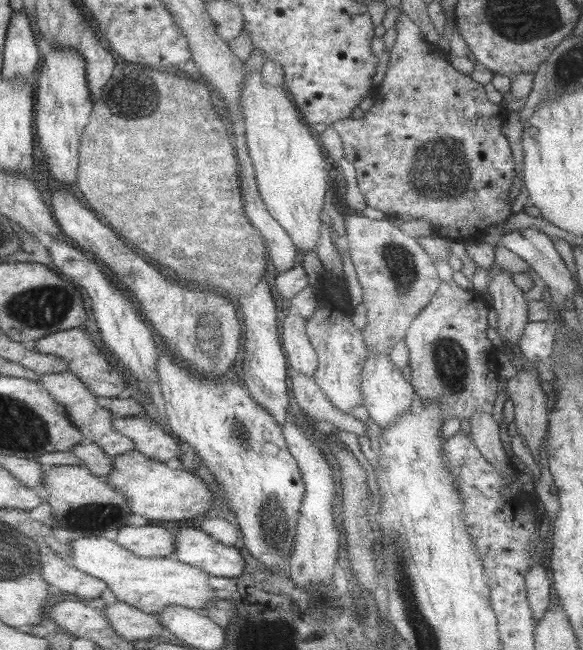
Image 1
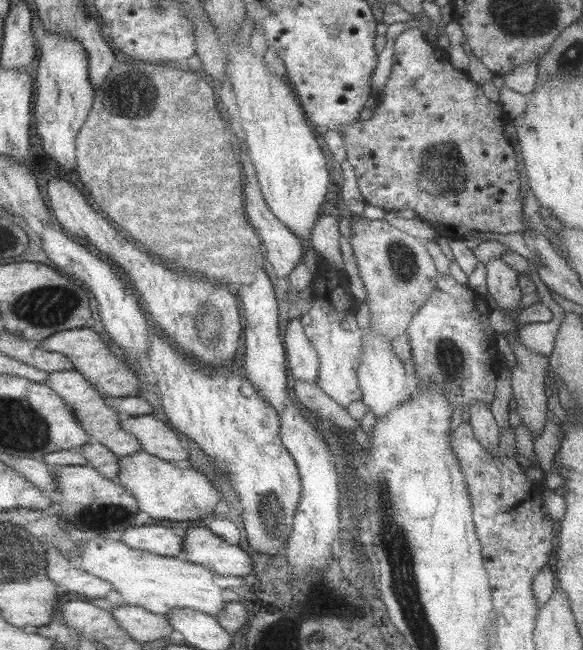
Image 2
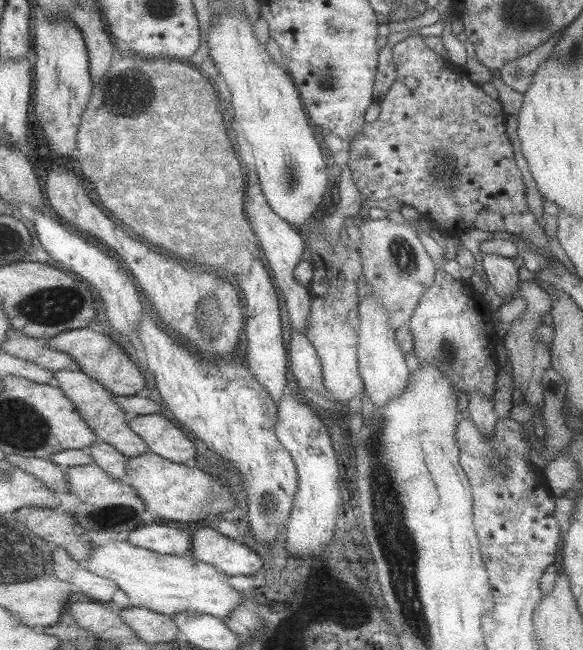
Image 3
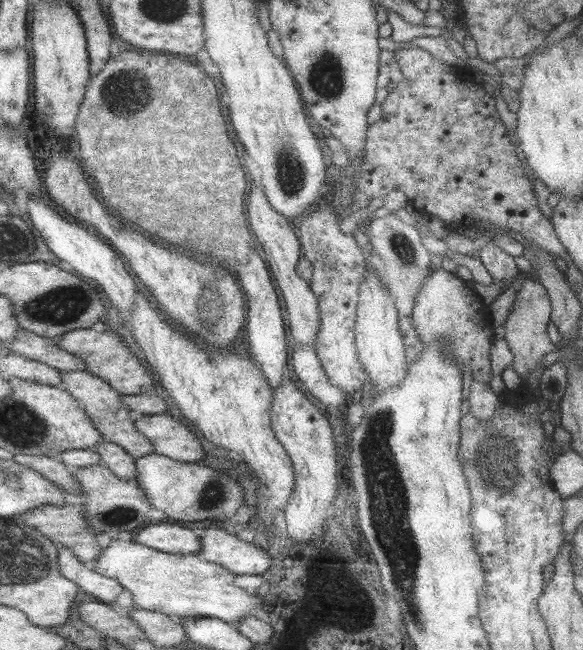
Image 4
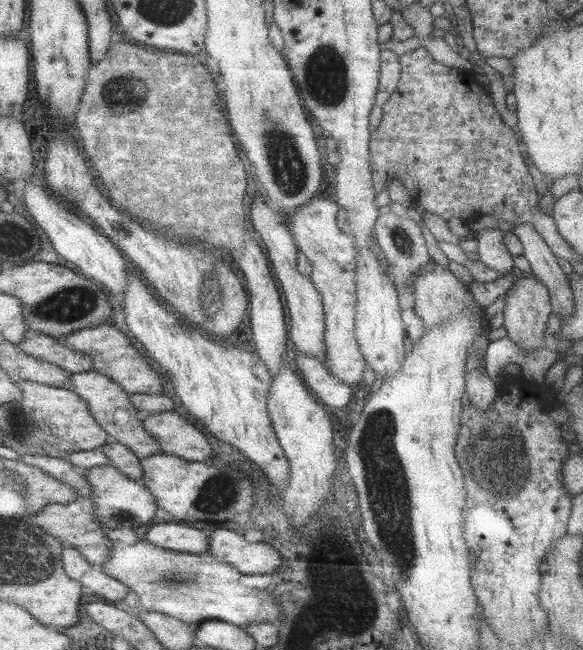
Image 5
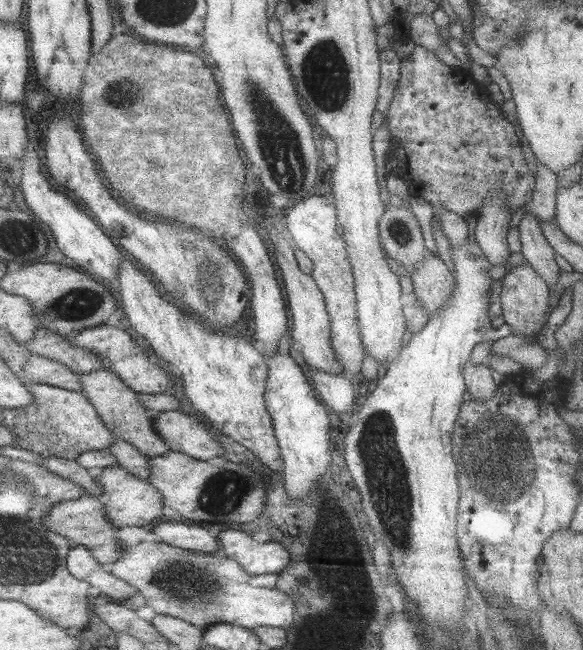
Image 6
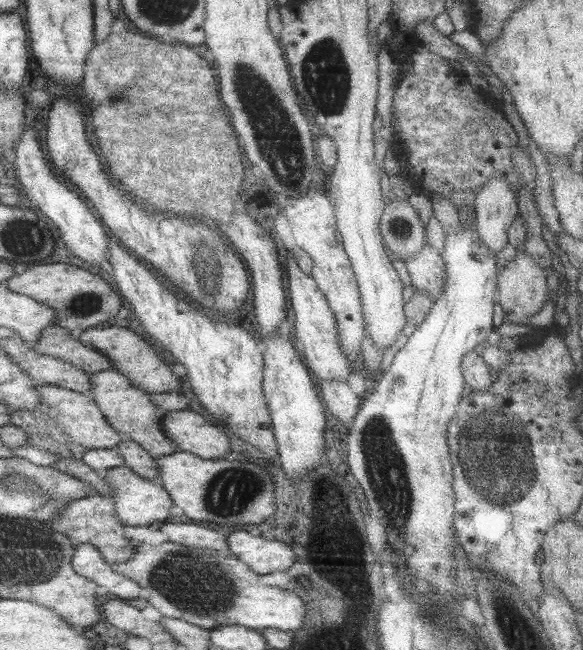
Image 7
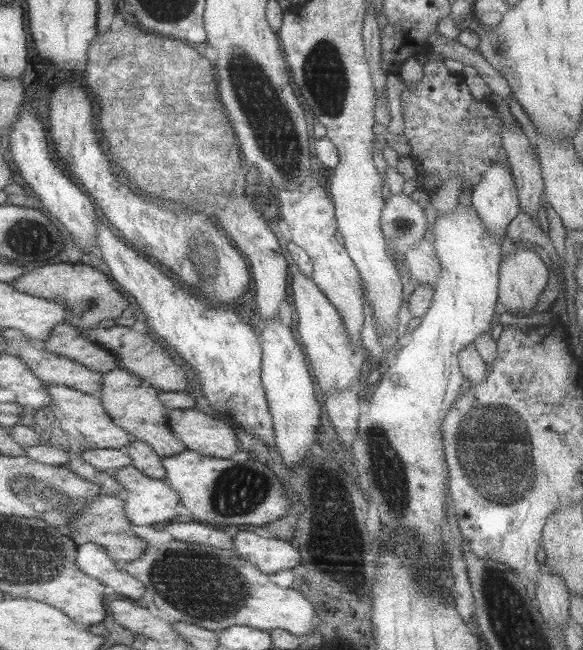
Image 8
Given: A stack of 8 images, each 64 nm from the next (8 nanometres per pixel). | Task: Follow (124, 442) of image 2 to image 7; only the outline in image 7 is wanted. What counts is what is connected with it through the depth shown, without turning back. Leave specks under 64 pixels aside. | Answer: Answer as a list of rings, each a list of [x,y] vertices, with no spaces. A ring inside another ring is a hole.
[[[116,368],[92,373],[94,388],[90,394],[96,397],[100,407],[107,414],[108,421],[129,440],[134,440],[140,445],[144,445],[155,457],[170,456],[178,452],[178,443],[168,435],[165,430],[164,416],[160,416],[160,407],[152,401],[151,395],[154,393],[136,387],[132,379]]]

